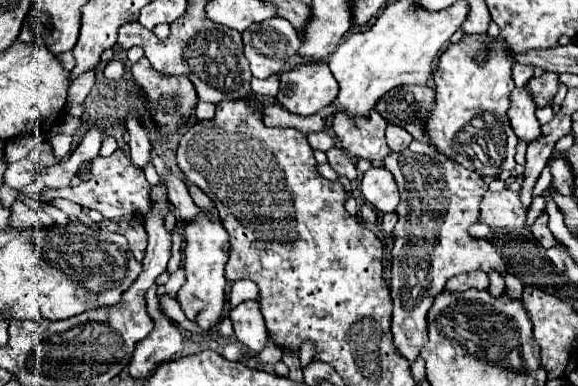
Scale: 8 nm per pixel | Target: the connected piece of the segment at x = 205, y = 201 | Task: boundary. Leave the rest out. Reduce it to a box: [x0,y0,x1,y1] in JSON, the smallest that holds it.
[186,182,216,212]

